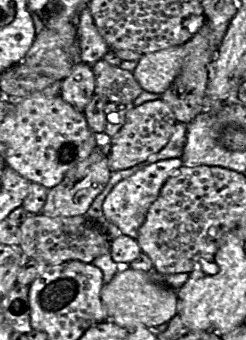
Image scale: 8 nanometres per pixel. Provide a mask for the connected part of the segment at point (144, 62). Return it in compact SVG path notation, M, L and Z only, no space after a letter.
M183 45L146 53L136 62L133 75L142 90L162 94L180 73L184 58Z

